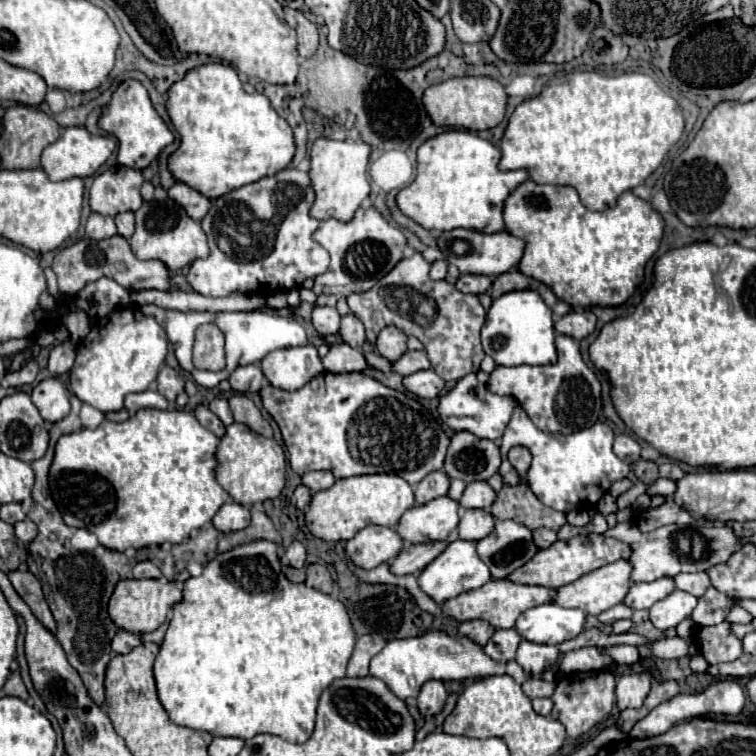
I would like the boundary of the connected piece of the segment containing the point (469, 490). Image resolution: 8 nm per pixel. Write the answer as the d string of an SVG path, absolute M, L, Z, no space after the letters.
M469 483L459 499L461 509L489 509L495 501L495 491L489 487L489 483Z

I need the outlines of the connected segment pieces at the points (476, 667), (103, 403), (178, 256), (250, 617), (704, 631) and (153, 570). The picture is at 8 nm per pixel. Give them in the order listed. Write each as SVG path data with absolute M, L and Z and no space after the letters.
M429 631L421 637L413 637L413 639L393 639L389 641L373 659L371 659L371 669L369 673L381 681L385 681L389 685L389 689L399 697L399 699L407 699L407 697L417 697L421 685L429 679L441 679L441 681L447 681L447 679L467 679L467 677L489 677L489 675L509 675L513 677L519 685L525 681L525 673L523 669L515 663L515 661L509 661L509 663L497 663L493 659L489 659L483 649L479 645L473 643L473 657L469 663L469 657L467 657L467 663L461 663L465 659L441 659L441 657L435 657L435 631Z
M137 309L113 311L99 323L103 327L93 327L81 343L83 347L77 347L77 359L71 369L71 389L75 385L75 395L81 401L109 413L123 407L125 395L149 389L165 361L169 343L163 327Z
M171 199L165 201L147 201L135 213L135 235L129 239L129 245L137 259L157 259L167 265L167 269L183 269L195 259L205 259L209 255L207 237L201 229L201 223L193 221L181 205Z
M251 541L245 545L239 545L227 553L219 553L215 559L211 559L199 577L189 577L183 587L183 599L173 605L173 617L169 621L169 629L165 633L165 641L155 657L153 663L153 675L157 685L157 697L167 711L169 719L175 725L183 725L197 731L207 731L213 737L239 737L239 739L251 739L259 733L277 735L289 743L305 743L313 729L315 729L315 709L319 695L323 689L331 685L333 679L345 677L347 661L351 659L353 647L355 647L355 631L351 627L349 615L341 601L333 599L331 595L325 595L317 589L309 589L305 583L291 583L283 571L281 571L280 558L277 557L277 545L271 541Z
M723 621L715 627L701 627L697 631L697 643L699 643L701 655L711 665L735 661L743 653L741 641L735 635L731 635L727 621Z
M139 561L133 567L133 579L159 579L159 577L161 577L161 571L151 561Z

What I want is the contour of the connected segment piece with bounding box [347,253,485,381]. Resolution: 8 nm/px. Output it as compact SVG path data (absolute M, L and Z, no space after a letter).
M421 253L405 257L369 291L349 295L347 305L365 325L369 343L377 341L383 327L395 325L405 335L415 335L425 345L431 367L443 381L457 381L467 373L477 373L479 363L485 357L479 341L485 309L477 295L465 295L447 281L431 281L429 267L431 265L421 257Z

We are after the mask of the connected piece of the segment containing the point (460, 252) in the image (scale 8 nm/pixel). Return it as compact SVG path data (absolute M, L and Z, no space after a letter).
M451 229L437 237L437 247L441 249L445 261L455 265L459 269L459 273L479 273L479 275L497 277L519 265L525 243L505 231L487 235L487 233L479 233L473 229Z

